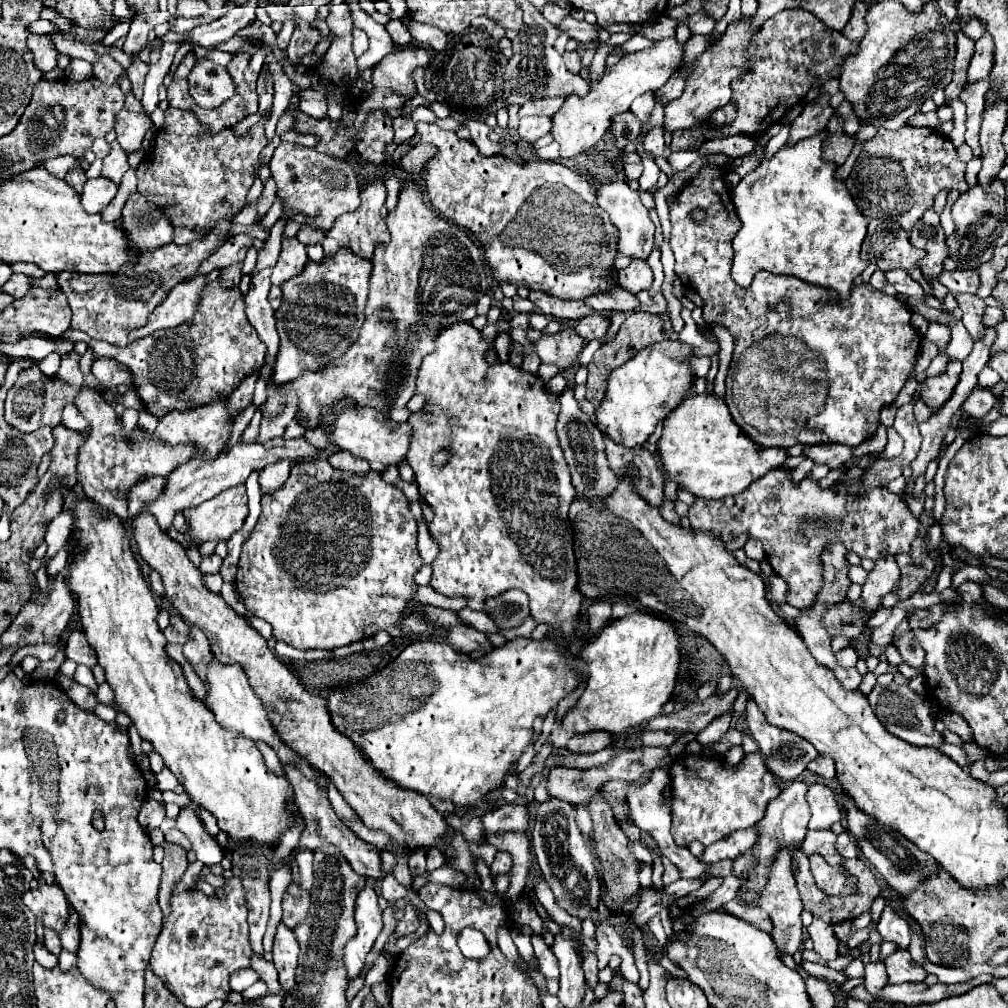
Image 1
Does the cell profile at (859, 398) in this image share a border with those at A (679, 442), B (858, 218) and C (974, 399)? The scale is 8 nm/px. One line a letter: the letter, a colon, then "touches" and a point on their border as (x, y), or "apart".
A: touches (746, 432)
B: touches (767, 270)
C: apart

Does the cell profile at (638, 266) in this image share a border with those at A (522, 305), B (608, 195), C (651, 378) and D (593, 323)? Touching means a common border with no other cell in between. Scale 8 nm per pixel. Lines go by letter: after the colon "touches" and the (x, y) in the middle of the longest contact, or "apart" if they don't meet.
A: apart
B: touches (639, 257)
C: apart
D: apart

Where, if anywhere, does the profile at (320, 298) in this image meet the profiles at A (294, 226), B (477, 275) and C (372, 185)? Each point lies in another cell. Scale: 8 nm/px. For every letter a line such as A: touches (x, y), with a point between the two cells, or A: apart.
A: apart
B: touches (353, 341)
C: touches (351, 250)

